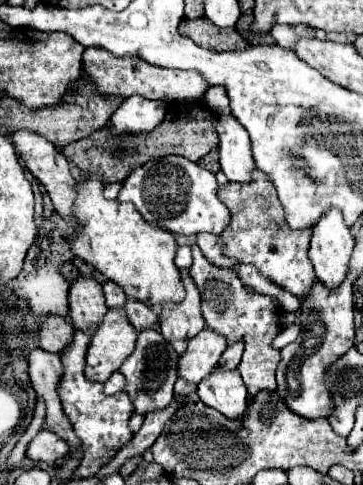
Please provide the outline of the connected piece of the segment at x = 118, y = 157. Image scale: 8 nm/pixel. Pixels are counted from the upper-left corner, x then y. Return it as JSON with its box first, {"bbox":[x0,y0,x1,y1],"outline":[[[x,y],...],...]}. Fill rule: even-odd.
{"bbox":[61,106,219,184],"outline":[[[191,106],[191,110],[189,108],[171,110],[153,132],[131,134],[131,136],[111,136],[107,128],[101,128],[101,130],[93,132],[89,138],[83,138],[79,142],[73,142],[73,144],[61,148],[61,152],[81,172],[101,174],[101,178],[105,178],[107,184],[123,182],[133,168],[141,166],[153,158],[161,158],[161,156],[169,156],[169,154],[177,154],[191,162],[197,162],[211,148],[215,148],[219,144],[219,136],[215,132],[215,114],[211,110],[205,110],[205,106],[197,106],[195,108],[197,112],[193,112],[193,108],[195,106]],[[193,114],[197,114],[197,116],[193,116]]]}

